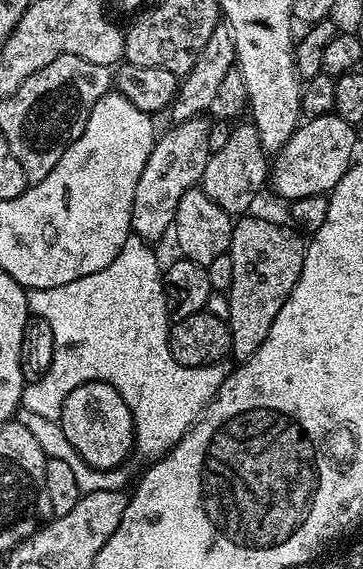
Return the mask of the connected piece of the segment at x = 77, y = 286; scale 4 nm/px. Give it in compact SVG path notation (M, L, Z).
M132 236L125 240L113 264L101 268L101 272L89 272L89 276L81 276L81 280L61 284L61 288L26 291L30 313L48 322L53 338L63 338L63 330L67 330L67 334L75 334L75 338L79 338L79 334L83 334L83 338L107 338L107 378L111 378L108 384L120 393L132 413L134 453L144 454L147 460L158 459L186 436L215 399L216 392L229 373L226 361L189 368L173 360L167 347L169 315L163 291L163 270L151 250L154 249L142 238Z

